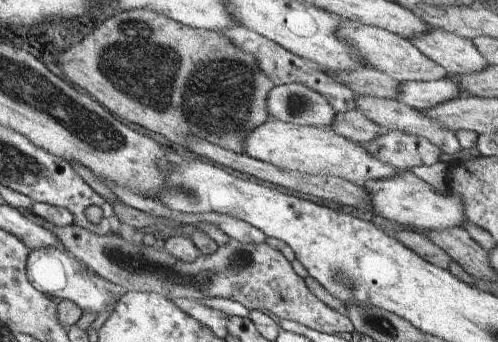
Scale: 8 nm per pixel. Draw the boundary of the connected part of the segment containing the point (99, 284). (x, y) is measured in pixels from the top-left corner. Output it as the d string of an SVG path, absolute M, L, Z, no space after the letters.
M41 245L37 249L31 249L27 259L27 274L29 281L41 294L45 294L57 301L70 300L75 303L82 311L87 313L99 313L104 309L107 303L119 301L111 297L111 286L106 279L95 273L87 263L83 263L75 258L73 254L69 255L67 251L61 251L57 247Z

